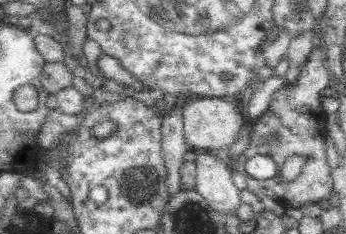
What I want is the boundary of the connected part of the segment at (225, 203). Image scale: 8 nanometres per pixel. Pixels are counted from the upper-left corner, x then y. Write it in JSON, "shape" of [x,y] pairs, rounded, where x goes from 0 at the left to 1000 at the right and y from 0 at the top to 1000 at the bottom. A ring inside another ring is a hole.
{"shape":[[[569,645],[564,778],[569,821],[601,876],[642,919],[682,906],[697,863],[694,816],[668,769],[665,722],[642,684],[592,645]]]}

